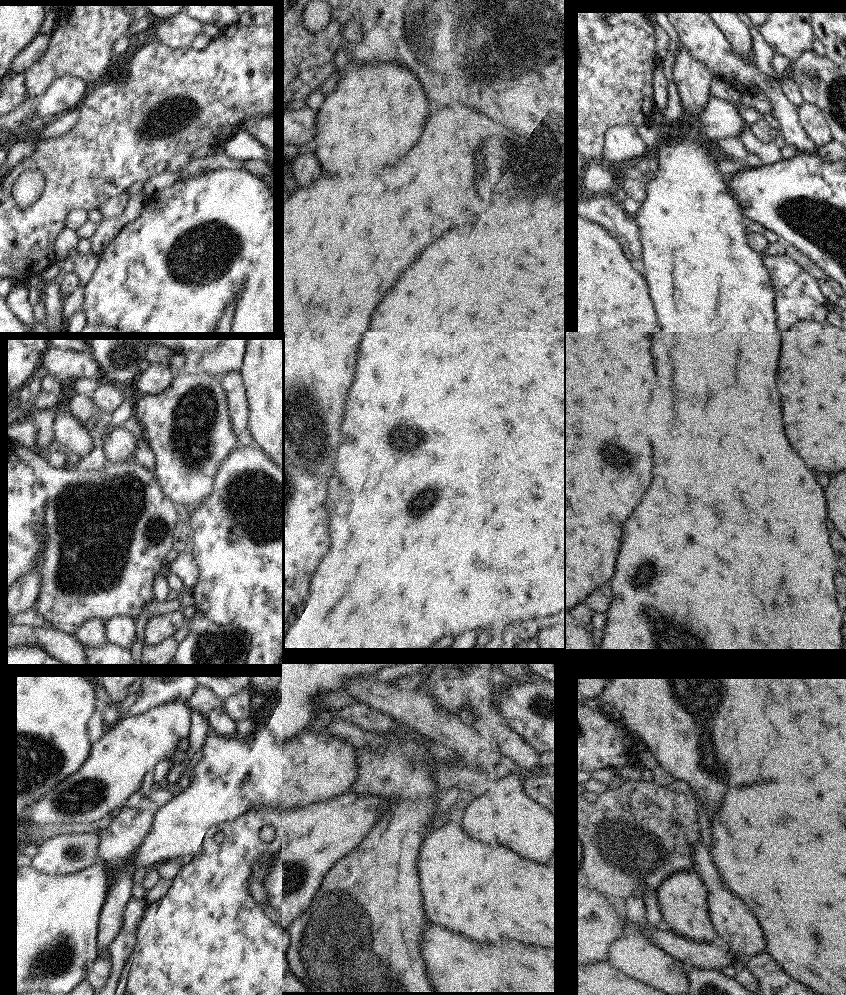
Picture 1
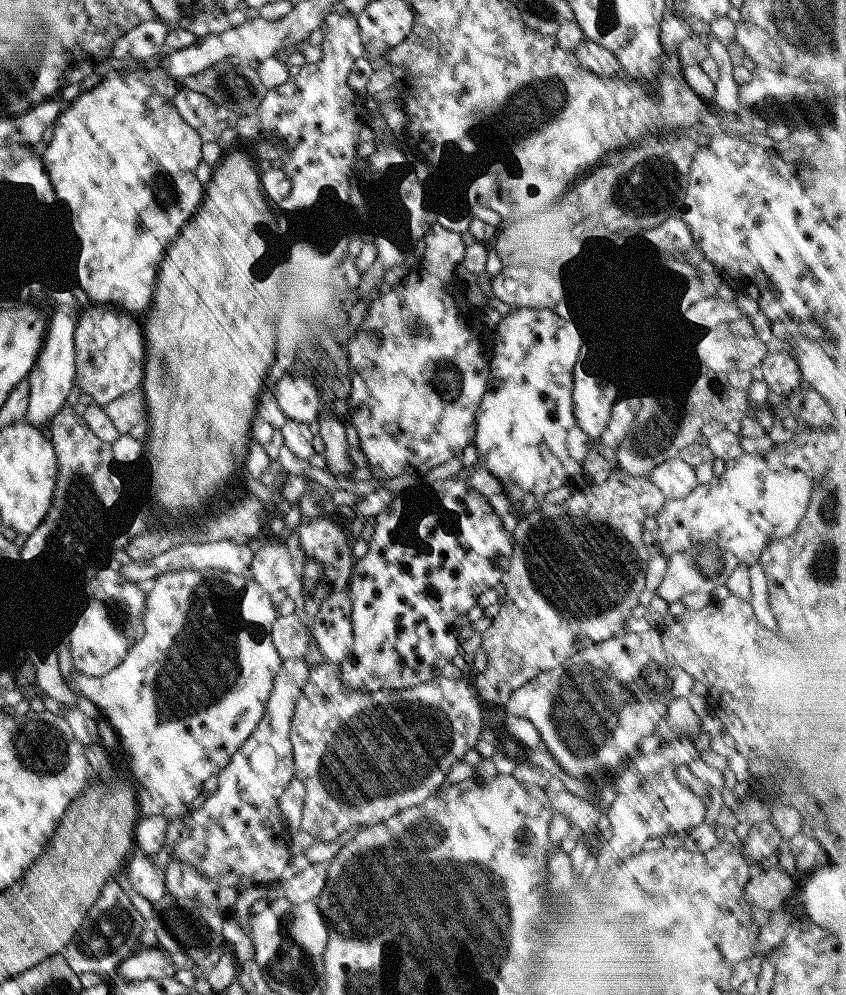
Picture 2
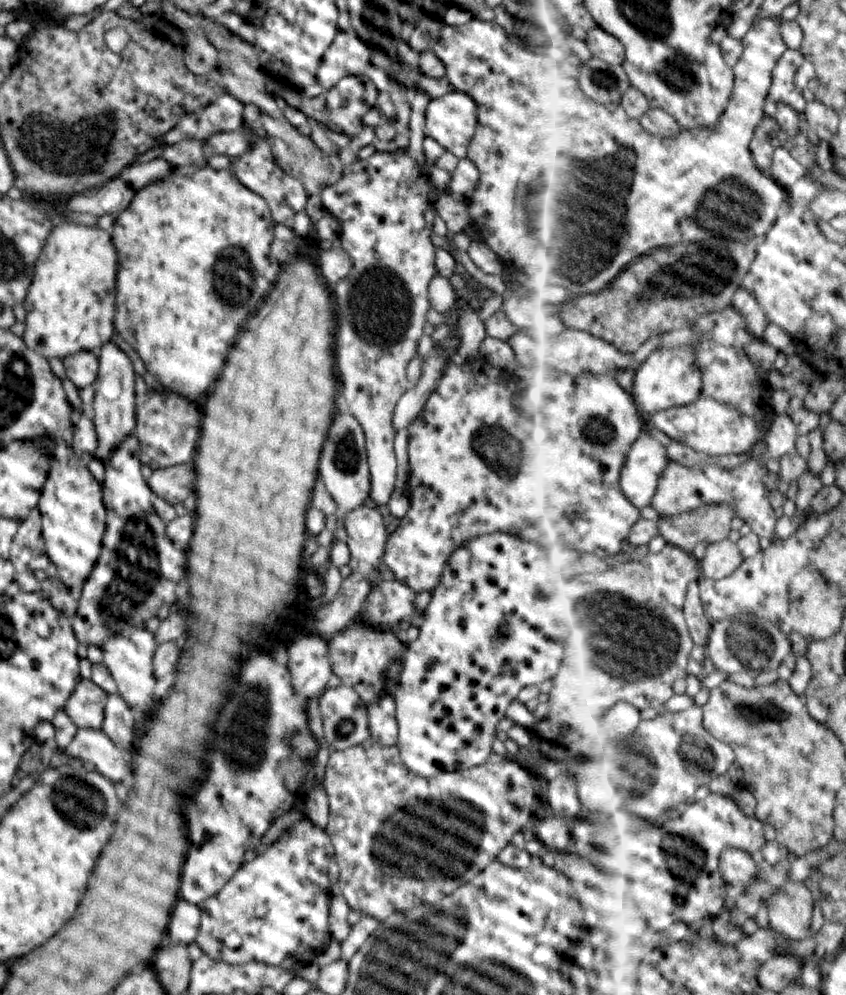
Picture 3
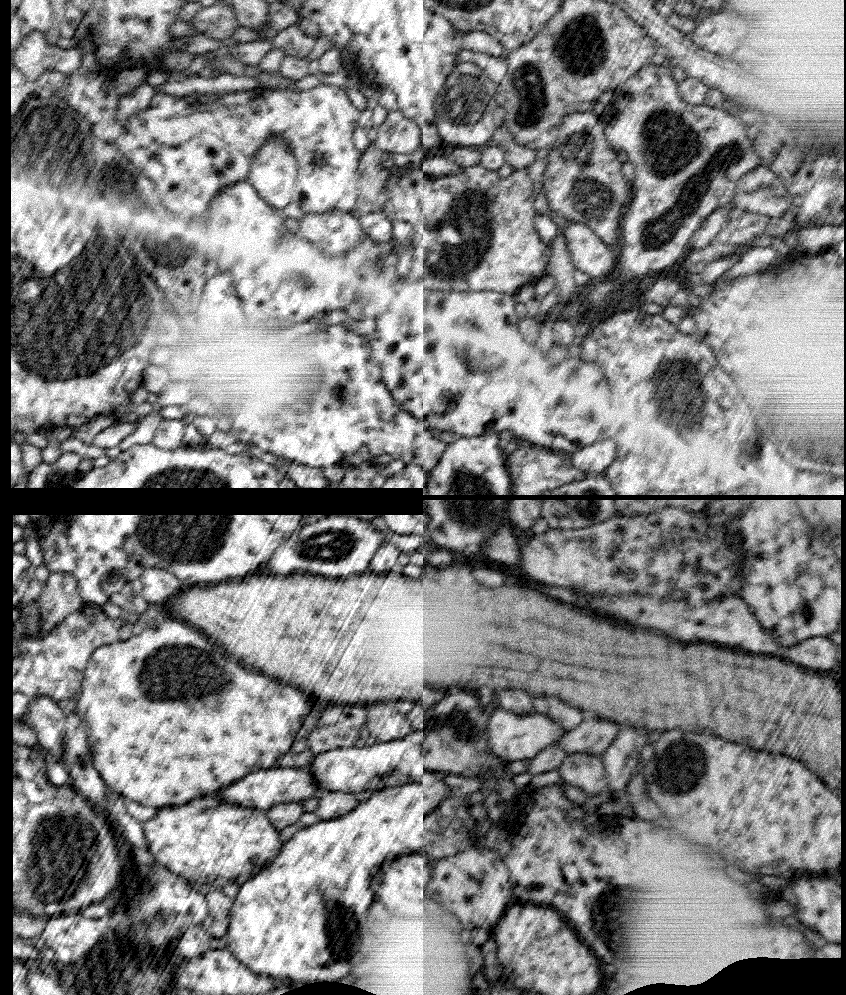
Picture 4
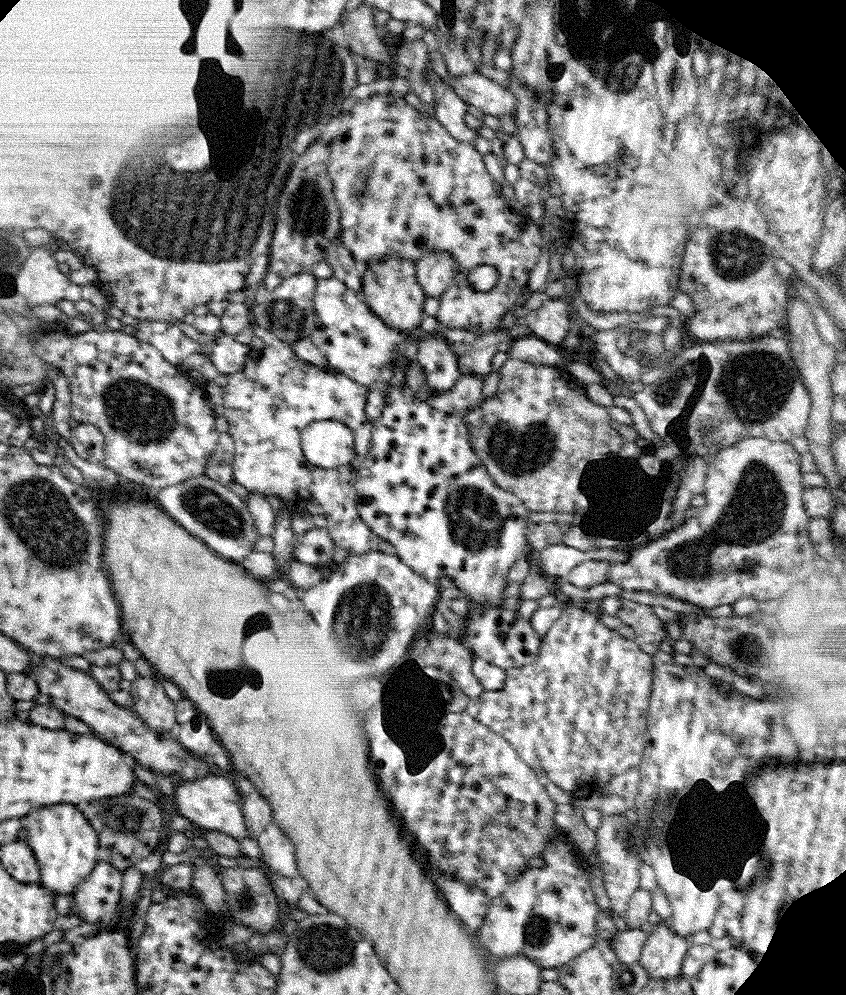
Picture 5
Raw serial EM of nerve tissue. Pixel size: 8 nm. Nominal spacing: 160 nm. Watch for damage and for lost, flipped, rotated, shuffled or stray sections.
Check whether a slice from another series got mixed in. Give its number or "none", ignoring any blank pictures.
1

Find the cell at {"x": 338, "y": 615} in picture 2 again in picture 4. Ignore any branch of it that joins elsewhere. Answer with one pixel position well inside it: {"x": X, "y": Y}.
{"x": 596, "y": 458}

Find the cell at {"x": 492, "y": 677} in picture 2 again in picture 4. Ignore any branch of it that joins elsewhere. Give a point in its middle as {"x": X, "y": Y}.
{"x": 473, "y": 229}

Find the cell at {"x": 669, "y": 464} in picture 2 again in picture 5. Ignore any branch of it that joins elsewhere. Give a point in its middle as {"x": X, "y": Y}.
{"x": 552, "y": 322}

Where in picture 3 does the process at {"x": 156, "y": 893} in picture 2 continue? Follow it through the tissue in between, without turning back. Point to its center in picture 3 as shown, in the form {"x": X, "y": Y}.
{"x": 174, "y": 964}

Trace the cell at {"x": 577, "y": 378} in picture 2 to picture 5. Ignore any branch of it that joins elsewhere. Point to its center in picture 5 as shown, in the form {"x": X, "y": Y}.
{"x": 438, "y": 359}

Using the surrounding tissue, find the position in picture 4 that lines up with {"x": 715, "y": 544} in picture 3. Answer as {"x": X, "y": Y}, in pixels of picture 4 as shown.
{"x": 386, "y": 130}

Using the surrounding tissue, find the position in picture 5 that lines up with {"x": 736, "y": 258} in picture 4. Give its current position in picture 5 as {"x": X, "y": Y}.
{"x": 734, "y": 643}

